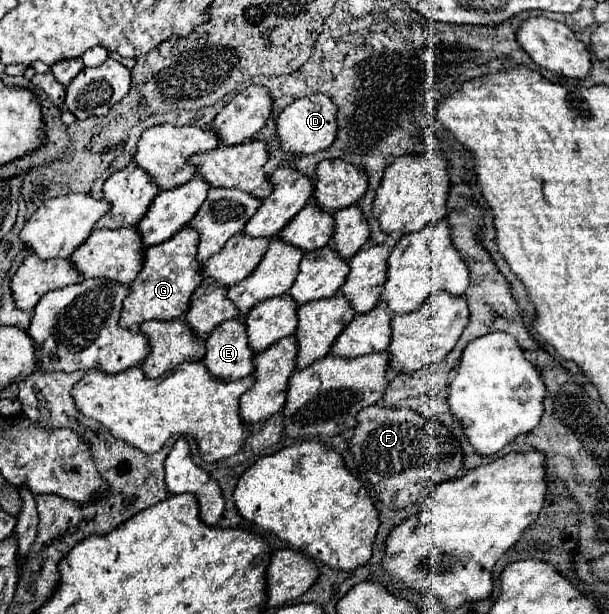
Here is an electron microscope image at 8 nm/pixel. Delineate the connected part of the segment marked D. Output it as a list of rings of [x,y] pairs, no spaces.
[[[313,94],[295,100],[277,116],[277,138],[281,148],[291,154],[315,154],[327,150],[337,138],[337,110],[325,94]]]

